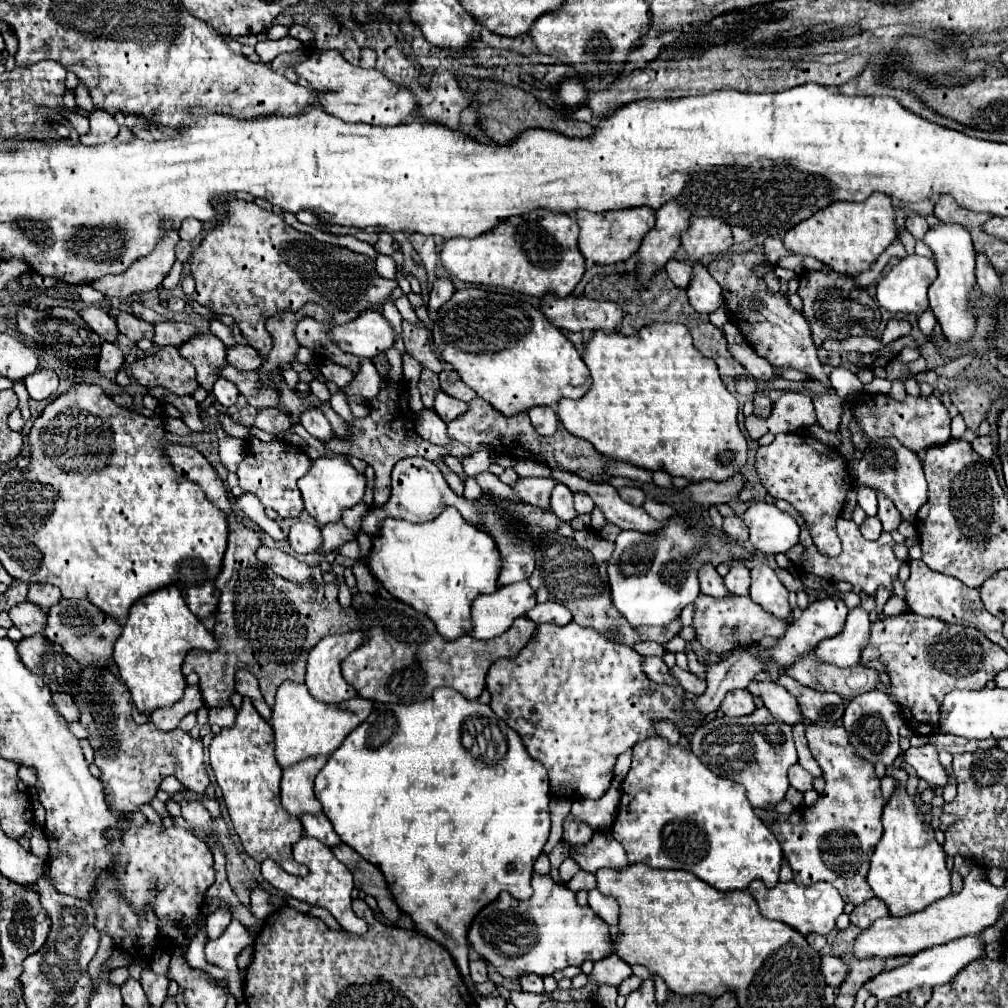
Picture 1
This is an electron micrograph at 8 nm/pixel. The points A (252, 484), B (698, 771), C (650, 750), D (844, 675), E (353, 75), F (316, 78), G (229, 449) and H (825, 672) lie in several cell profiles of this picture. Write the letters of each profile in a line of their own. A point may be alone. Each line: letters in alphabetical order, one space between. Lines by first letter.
A
B C
D H
E F
G

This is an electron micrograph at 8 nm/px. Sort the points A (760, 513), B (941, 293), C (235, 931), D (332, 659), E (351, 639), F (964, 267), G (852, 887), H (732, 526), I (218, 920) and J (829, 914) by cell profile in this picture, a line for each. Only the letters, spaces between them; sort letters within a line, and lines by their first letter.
A
B F
C
D E
G
H
I
J

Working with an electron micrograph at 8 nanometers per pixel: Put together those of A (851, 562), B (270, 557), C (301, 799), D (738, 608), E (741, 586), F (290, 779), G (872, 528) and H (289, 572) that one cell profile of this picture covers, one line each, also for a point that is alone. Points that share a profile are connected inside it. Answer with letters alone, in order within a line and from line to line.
A
B H
C F
D
E
G

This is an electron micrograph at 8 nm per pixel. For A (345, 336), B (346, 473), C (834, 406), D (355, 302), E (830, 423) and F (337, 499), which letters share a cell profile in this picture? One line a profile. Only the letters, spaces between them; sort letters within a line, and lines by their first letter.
A
B F
C E
D

